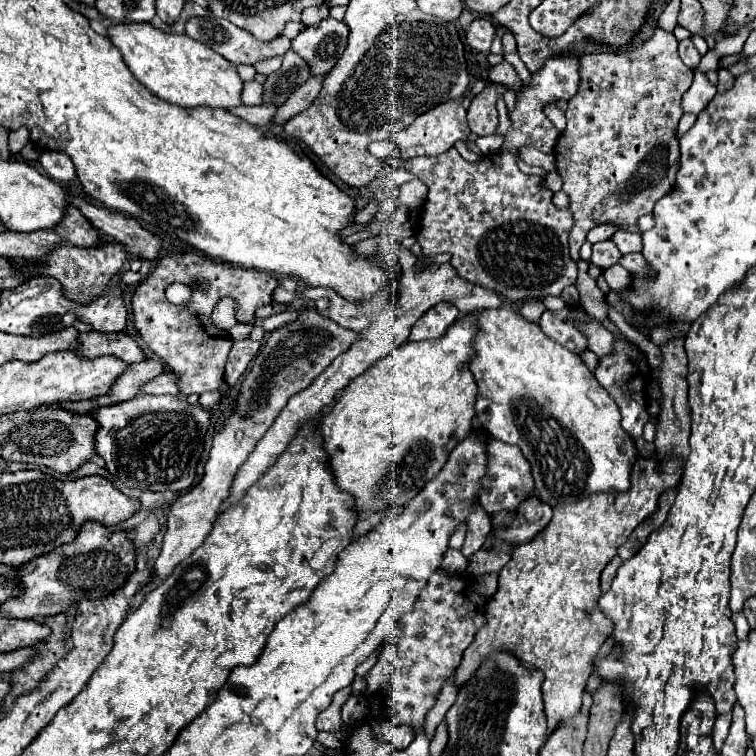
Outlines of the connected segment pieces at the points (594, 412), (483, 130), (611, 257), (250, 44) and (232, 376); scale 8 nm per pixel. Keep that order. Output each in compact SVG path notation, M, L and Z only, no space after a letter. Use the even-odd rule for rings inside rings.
M508 307L484 309L476 313L476 337L472 349L476 357L470 361L470 371L478 385L474 403L476 419L490 433L508 445L520 447L532 465L536 493L544 503L572 503L596 491L626 491L630 487L630 469L636 461L636 445L620 427L620 411L608 391L596 381L594 373L582 363L580 355L560 347L546 337L540 325L530 323L518 311Z
M492 83L480 95L476 95L468 109L468 127L476 135L492 135L498 127L498 111L496 101L504 93L504 85Z
M600 241L592 247L592 263L598 265L602 271L616 265L620 261L622 253L618 251L618 247L612 241Z
M206 15L206 17L190 17L184 25L184 33L196 41L200 41L202 45L206 45L208 49L212 49L214 53L222 55L224 59L228 59L232 65L240 65L240 63L250 63L254 65L258 59L266 59L266 57L274 57L274 55L284 55L290 49L290 39L280 35L268 43L258 43L256 39L252 39L252 35L246 35L246 31L242 31L240 27L236 27L234 23L226 21L226 19L216 19L214 15Z
M252 339L234 341L228 361L226 361L226 383L230 387L234 387L238 379L244 375L250 361L256 357L258 349L260 349L260 341L252 341Z

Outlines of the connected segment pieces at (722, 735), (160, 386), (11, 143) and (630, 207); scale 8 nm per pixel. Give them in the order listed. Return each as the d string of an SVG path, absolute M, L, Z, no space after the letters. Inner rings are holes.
M722 713L722 715L718 715L718 717L716 717L714 731L712 731L712 741L714 741L714 747L716 747L716 751L720 751L720 747L724 745L724 739L728 737L730 719L732 719L732 713Z
M162 373L140 387L142 395L178 395L176 377L172 373Z
M20 127L16 131L10 131L8 133L8 149L10 149L10 153L16 155L28 141L30 139L28 139L28 129L26 127Z
M656 29L654 35L644 41L642 45L638 45L636 49L618 49L616 51L598 51L598 53L590 53L590 55L584 55L582 57L582 83L580 83L580 89L578 89L578 95L572 97L568 101L568 109L566 109L565 116L567 119L566 129L564 133L560 135L556 147L554 147L554 157L556 157L556 169L564 181L564 193L570 197L570 209L572 209L572 229L570 229L570 237L568 237L568 245L570 245L570 257L578 263L578 251L580 247L584 245L586 241L586 235L592 227L600 225L600 223L614 223L614 225L634 225L638 221L638 217L642 215L648 215L652 213L654 205L658 199L662 199L672 183L674 183L674 177L680 169L680 149L678 149L678 139L676 139L676 129L678 129L678 121L682 117L682 95L688 91L688 87L692 85L692 77L694 77L694 69L686 67L680 57L678 57L678 41L672 33L668 31L662 31L662 29Z

